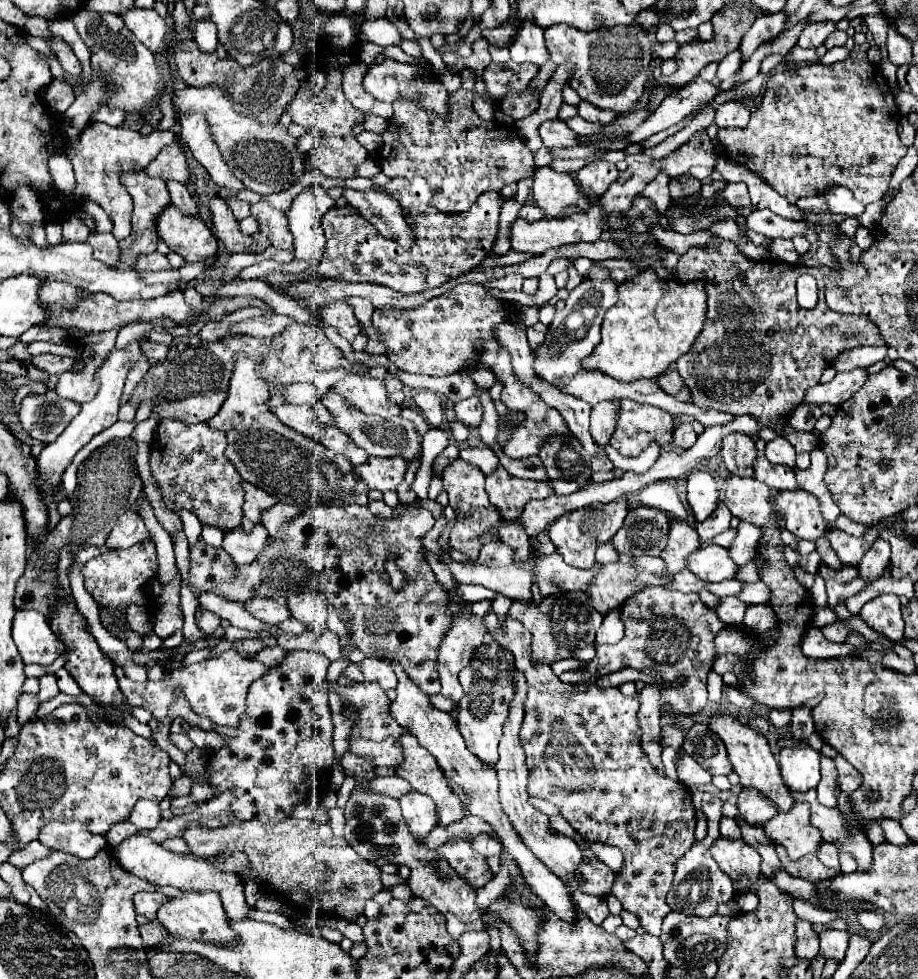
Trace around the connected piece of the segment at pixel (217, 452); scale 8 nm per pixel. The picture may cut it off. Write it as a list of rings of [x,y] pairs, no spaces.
[[[162,419],[150,453],[152,477],[158,483],[166,509],[188,509],[204,527],[214,525],[224,533],[240,527],[244,503],[242,479],[224,455],[226,445],[224,431],[214,429],[208,423],[190,425],[176,419]]]

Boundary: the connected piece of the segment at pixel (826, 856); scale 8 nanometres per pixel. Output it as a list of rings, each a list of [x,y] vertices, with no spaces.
[[[822,843],[820,851],[818,851],[818,859],[828,867],[838,867],[838,851],[836,851],[836,847],[832,847],[830,843]]]

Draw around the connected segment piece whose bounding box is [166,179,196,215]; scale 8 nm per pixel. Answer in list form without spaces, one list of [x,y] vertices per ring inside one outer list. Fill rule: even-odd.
[[[166,179],[166,187],[168,187],[168,191],[170,191],[172,205],[180,207],[186,215],[196,215],[196,203],[192,201],[192,197],[190,197],[190,193],[188,193],[186,185]]]

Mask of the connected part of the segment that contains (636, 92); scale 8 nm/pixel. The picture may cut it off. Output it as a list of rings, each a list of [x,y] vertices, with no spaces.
[[[556,25],[546,29],[544,39],[554,63],[574,63],[574,75],[568,79],[568,83],[578,91],[580,97],[600,109],[612,109],[618,113],[628,113],[634,109],[644,93],[646,83],[650,81],[652,49],[642,27],[602,27],[600,31],[588,33],[576,27]]]

